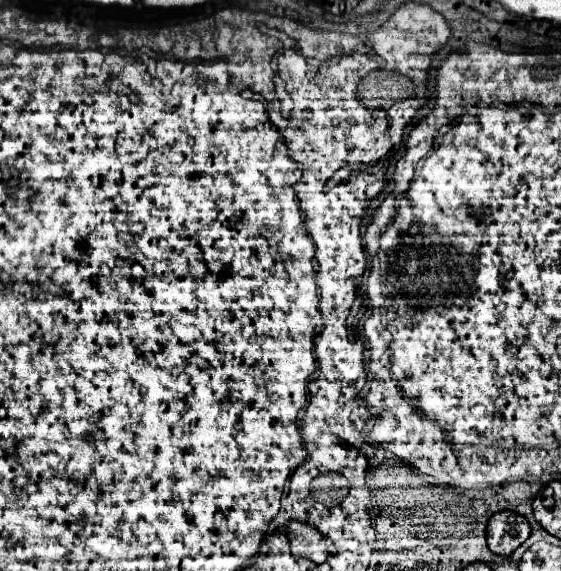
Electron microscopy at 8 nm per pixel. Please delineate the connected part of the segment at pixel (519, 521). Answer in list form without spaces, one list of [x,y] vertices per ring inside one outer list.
[[[499,511],[487,523],[487,545],[497,555],[513,553],[531,533],[527,519],[513,511]]]

